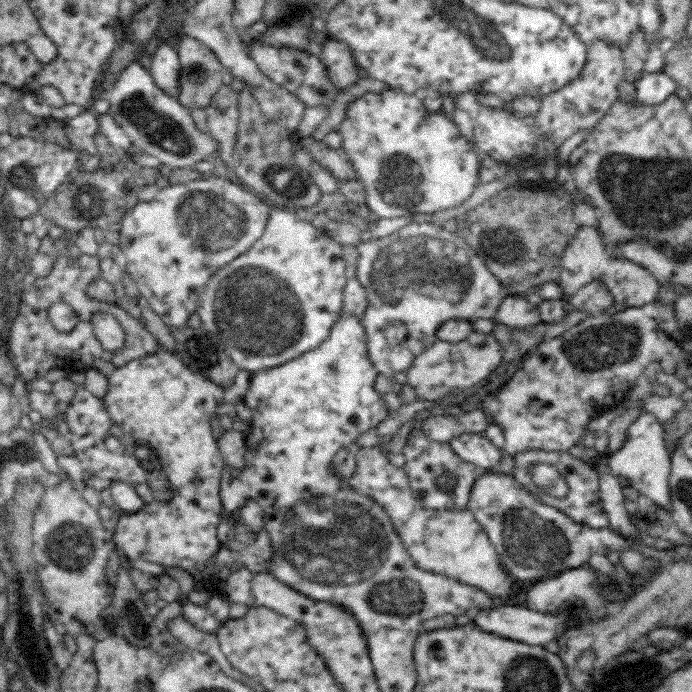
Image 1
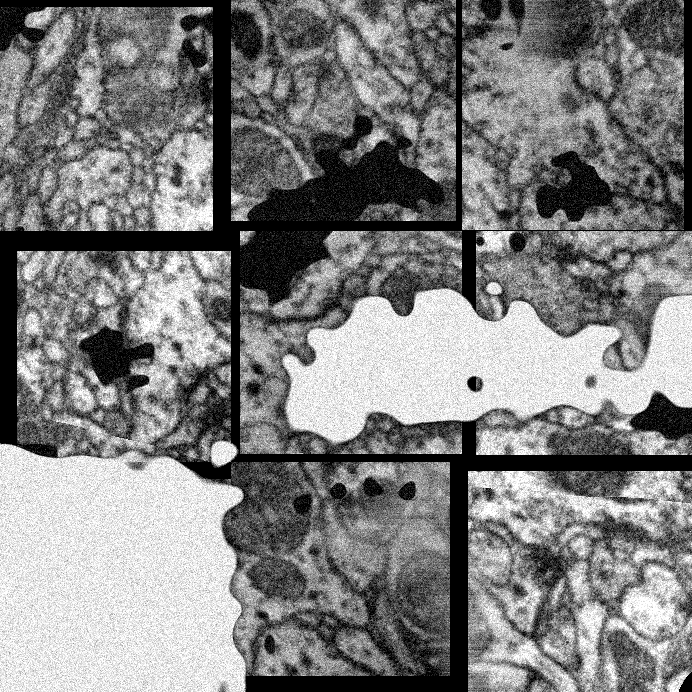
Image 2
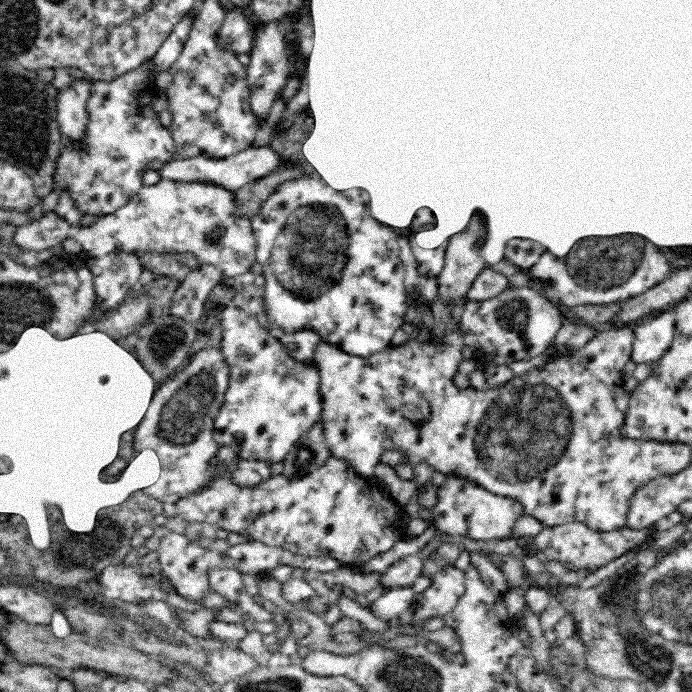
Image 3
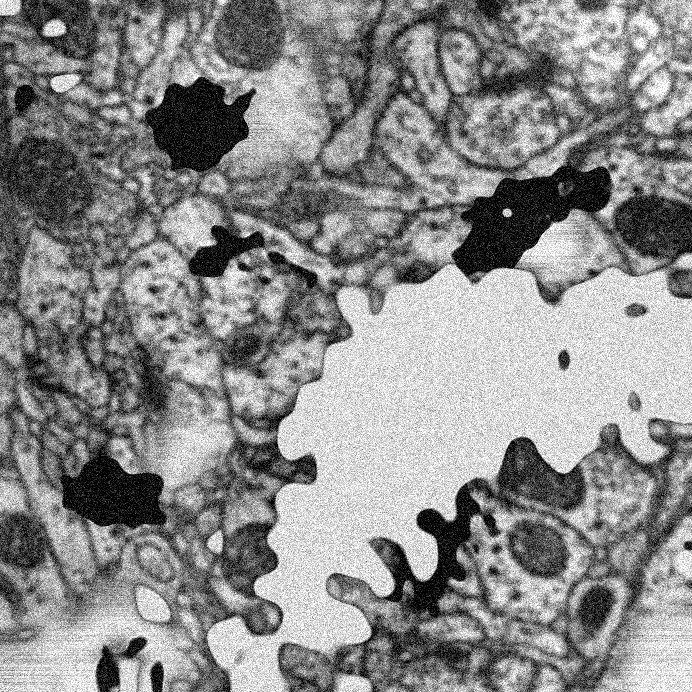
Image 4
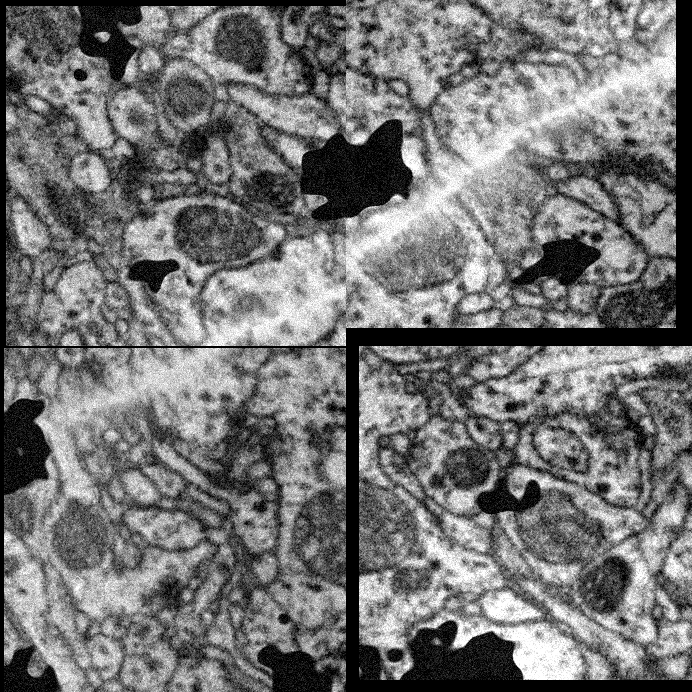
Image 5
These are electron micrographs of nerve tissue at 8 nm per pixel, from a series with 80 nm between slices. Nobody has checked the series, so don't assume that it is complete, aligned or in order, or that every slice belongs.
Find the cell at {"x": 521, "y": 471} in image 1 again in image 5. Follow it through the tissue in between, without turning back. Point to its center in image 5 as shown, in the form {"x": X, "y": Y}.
{"x": 613, "y": 443}

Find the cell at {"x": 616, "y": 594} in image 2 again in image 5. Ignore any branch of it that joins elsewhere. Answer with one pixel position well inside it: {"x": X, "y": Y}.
{"x": 673, "y": 420}

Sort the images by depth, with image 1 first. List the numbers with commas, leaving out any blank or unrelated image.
1, 2, 5, 3, 4

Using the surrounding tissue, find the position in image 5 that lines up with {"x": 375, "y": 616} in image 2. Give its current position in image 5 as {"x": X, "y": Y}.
{"x": 515, "y": 572}

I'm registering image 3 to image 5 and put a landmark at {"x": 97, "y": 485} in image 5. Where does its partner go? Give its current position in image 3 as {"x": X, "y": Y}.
{"x": 372, "y": 643}

